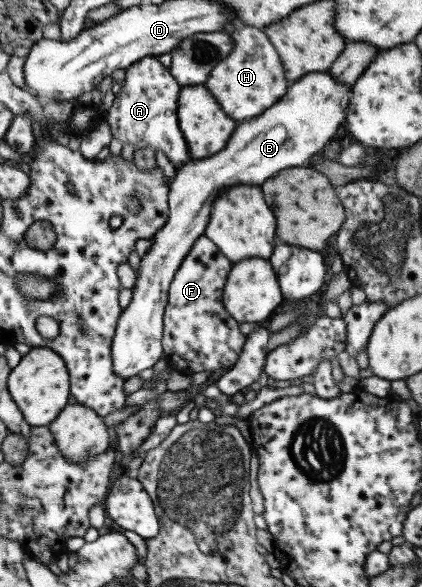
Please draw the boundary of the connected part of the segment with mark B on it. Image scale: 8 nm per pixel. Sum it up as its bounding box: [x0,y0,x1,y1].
[110,71,351,380]

